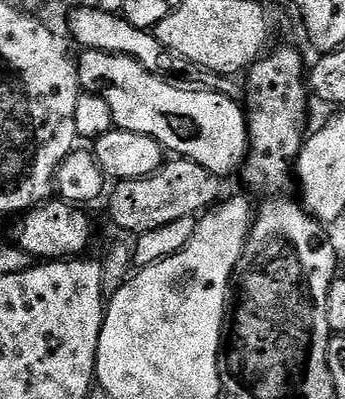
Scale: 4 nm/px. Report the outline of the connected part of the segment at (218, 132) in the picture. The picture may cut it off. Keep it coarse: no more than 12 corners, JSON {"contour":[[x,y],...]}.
{"contour":[[82,51],[116,127],[228,178],[249,150],[234,97]]}

